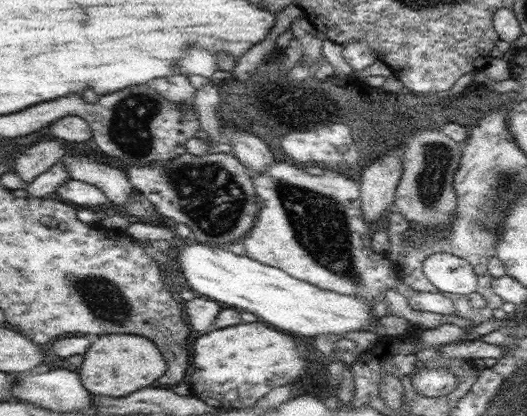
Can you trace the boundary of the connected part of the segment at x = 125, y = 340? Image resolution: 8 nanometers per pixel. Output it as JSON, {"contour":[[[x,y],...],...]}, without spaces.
{"contour":[[[100,335],[84,355],[84,363],[78,373],[90,394],[124,397],[140,387],[148,387],[152,381],[160,379],[166,369],[164,357],[150,339],[140,335]]]}

